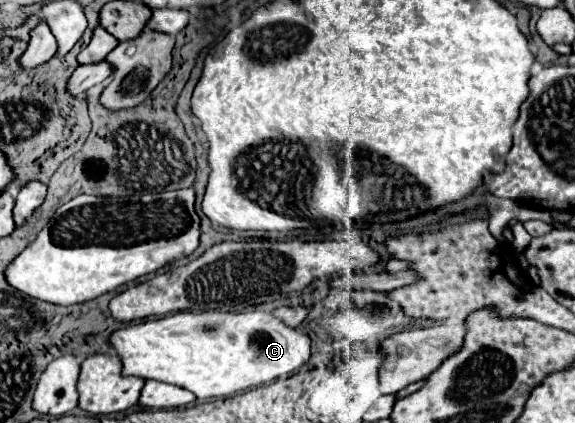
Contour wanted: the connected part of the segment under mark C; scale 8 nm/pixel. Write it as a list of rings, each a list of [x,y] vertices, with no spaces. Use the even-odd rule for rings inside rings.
[[[176,312],[158,320],[132,324],[112,334],[110,338],[116,354],[122,358],[126,376],[140,376],[146,380],[160,380],[182,386],[198,396],[198,400],[228,398],[246,390],[264,386],[302,368],[312,358],[312,340],[302,332],[288,328],[270,312]]]

